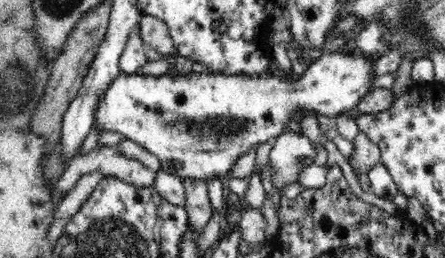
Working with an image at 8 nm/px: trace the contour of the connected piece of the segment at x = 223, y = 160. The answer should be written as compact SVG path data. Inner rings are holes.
M339 50L339 52L333 54L333 56L329 56L329 54L317 54L315 60L313 60L313 64L307 68L307 72L305 72L299 80L281 78L281 76L271 74L271 72L275 72L275 68L273 68L273 70L267 70L267 68L265 68L265 72L255 72L253 76L251 76L251 74L227 74L227 72L205 70L203 74L191 72L189 76L183 76L183 74L179 72L179 74L173 74L173 76L157 76L157 78L153 78L153 76L139 76L137 72L135 72L135 74L131 74L131 72L119 72L119 74L113 78L113 82L111 82L109 86L105 86L105 92L99 92L99 94L97 94L97 108L93 110L93 120L95 120L95 126L93 126L93 128L105 130L105 132L119 132L119 134L123 134L125 138L129 138L129 140L141 144L143 148L147 148L151 154L157 156L161 172L169 172L169 174L173 174L173 176L179 176L179 178L183 178L185 182L187 182L187 180L195 180L195 182L207 184L207 182L211 182L211 180L215 180L215 178L227 178L227 176L231 176L231 172L233 172L237 160L239 160L241 156L245 156L253 146L263 144L263 142L267 142L267 140L277 140L277 138L285 132L285 126L293 120L293 116L299 114L299 110L313 110L313 114L323 114L323 116L327 116L327 118L335 118L335 116L339 116L339 114L343 114L343 112L357 110L359 102L373 90L373 80L375 80L375 76L373 76L373 66L375 66L375 56L363 56L361 50L357 50L357 52L353 52L353 54L343 54L343 50Z

